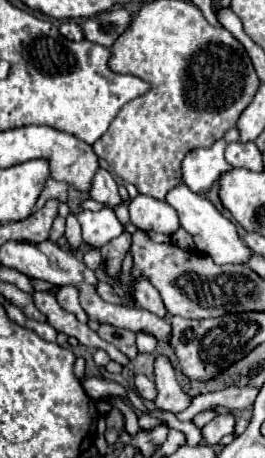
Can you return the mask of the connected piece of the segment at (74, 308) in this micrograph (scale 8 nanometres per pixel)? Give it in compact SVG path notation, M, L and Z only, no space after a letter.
M62 286L60 292L58 292L58 296L56 296L56 300L58 300L58 304L60 304L66 312L74 314L82 324L88 324L88 314L86 314L84 308L80 306L80 302L78 302L78 290L76 290L74 286Z

